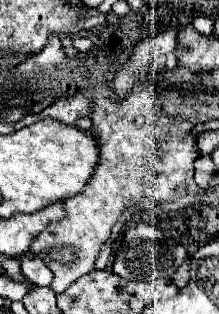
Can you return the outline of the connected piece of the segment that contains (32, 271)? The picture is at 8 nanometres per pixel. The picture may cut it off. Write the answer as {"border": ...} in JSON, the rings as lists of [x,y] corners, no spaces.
{"border":[[[23,256],[21,258],[21,274],[35,286],[49,286],[51,284],[51,270],[45,268],[45,262],[37,256]]]}

